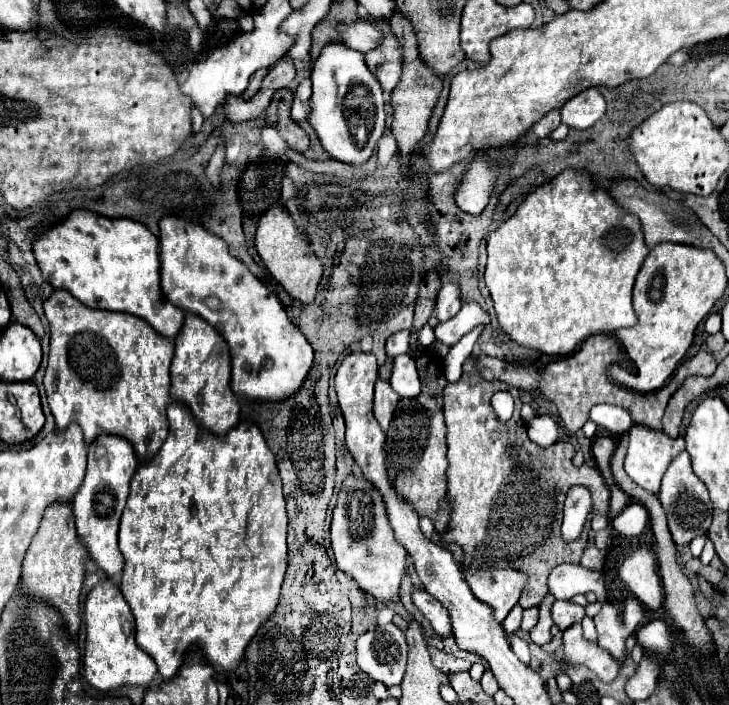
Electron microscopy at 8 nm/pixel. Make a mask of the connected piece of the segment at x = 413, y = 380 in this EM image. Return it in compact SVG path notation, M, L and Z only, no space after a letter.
M409 354L393 358L393 372L391 372L389 384L403 398L409 398L409 396L413 398L413 396L419 394L421 382L419 382L415 362L413 362L413 358Z

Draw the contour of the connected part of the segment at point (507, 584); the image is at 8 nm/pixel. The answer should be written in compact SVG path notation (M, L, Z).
M435 536L437 544L443 546L445 550L449 550L453 554L453 560L457 562L463 580L469 584L471 592L475 594L475 598L479 598L481 602L493 606L495 616L499 618L499 622L505 620L505 616L509 614L509 610L519 602L523 588L529 582L529 576L521 570L513 570L513 568L491 568L491 570L469 570L463 564L463 548L455 542L445 542L441 536Z

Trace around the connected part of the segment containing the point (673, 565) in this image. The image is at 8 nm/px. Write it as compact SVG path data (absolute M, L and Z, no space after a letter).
M627 434L621 436L619 440L619 446L611 458L611 470L613 470L613 476L615 476L615 482L619 484L619 488L633 500L641 502L647 510L649 510L649 518L651 518L651 530L655 534L655 550L657 550L657 562L659 562L659 574L661 574L661 582L663 582L663 592L665 592L665 610L669 614L669 618L673 618L673 622L683 630L685 638L699 650L699 652L709 652L711 650L711 634L705 626L705 620L703 616L699 614L697 606L695 606L695 592L693 592L693 586L689 582L689 578L683 574L683 568L677 564L675 560L675 544L671 540L671 534L669 534L669 528L667 528L667 518L665 518L665 512L661 508L661 502L659 502L659 496L653 494L653 492L647 492L643 490L641 486L637 486L625 472L623 468L623 460L625 460L625 454L627 454L627 442L625 442Z

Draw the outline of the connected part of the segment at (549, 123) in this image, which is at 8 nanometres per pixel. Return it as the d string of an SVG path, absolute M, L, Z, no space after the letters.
M551 110L549 114L545 114L545 118L541 118L541 122L537 122L531 132L537 136L537 138L549 138L549 134L561 124L561 114L559 110Z

